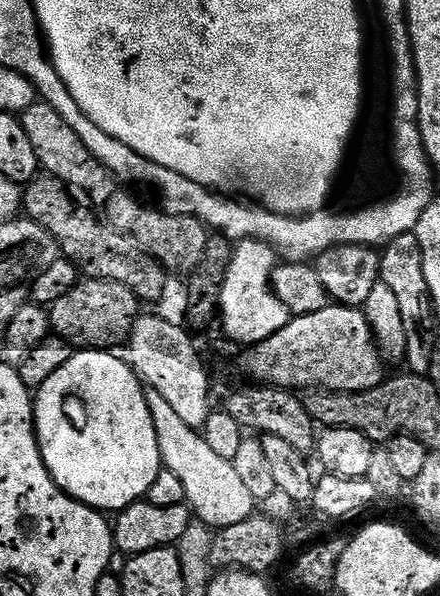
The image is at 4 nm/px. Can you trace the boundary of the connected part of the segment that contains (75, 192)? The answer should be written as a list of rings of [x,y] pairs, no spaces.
[[[39,100],[31,104],[31,108],[27,108],[27,112],[23,112],[19,117],[23,132],[27,132],[27,140],[31,140],[31,148],[35,148],[37,165],[48,177],[58,178],[70,196],[81,206],[105,208],[112,203],[115,193],[113,175],[87,152],[79,136],[75,136],[71,124],[67,124],[67,120],[63,120],[63,116],[59,116],[59,112],[55,112],[49,102]]]

